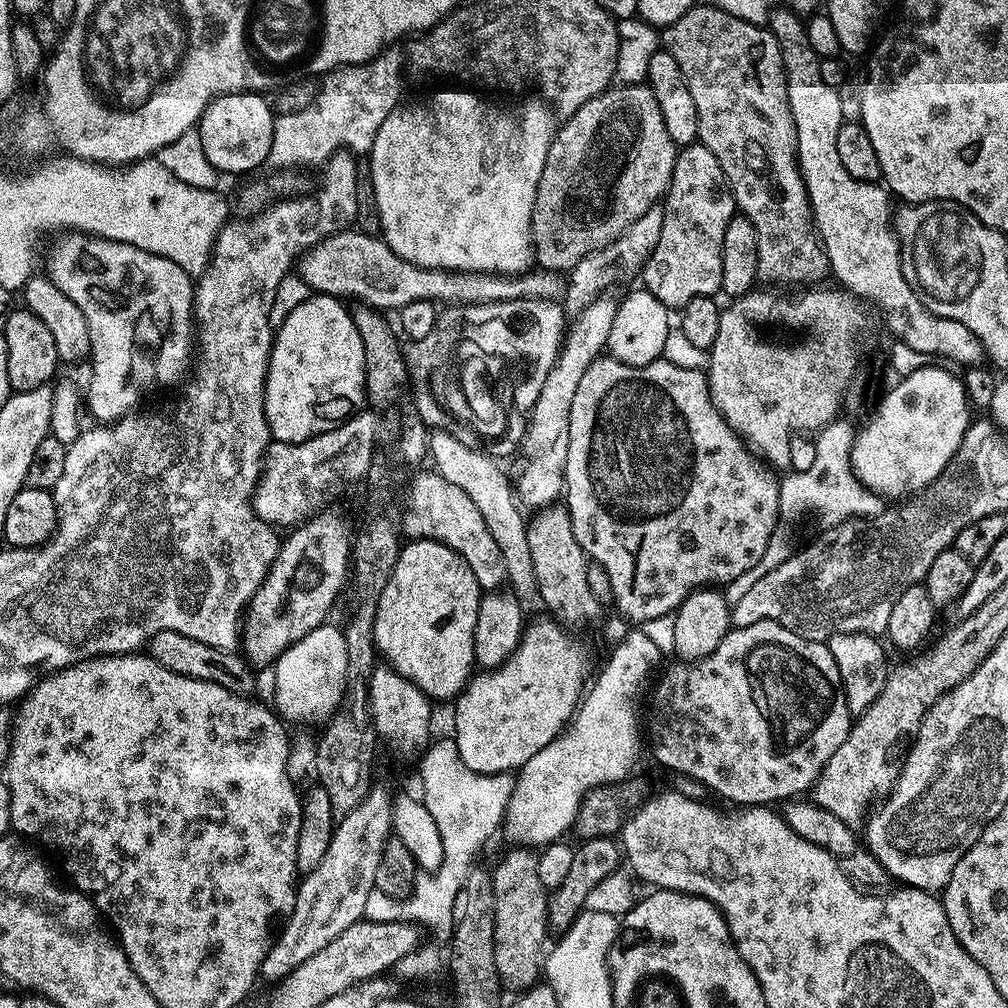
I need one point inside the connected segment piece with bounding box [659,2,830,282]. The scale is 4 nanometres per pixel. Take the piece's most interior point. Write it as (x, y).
(734, 70)

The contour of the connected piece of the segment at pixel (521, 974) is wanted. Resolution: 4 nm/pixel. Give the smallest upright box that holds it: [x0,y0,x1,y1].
[491,846,550,990]

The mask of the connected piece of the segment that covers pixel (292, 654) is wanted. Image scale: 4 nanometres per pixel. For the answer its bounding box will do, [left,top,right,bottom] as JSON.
[274,622,347,722]

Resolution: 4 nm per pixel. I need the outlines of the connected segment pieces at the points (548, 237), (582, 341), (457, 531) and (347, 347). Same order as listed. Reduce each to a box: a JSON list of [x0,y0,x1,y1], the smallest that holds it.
[[532,82,678,274],[514,294,618,510],[402,470,508,594],[264,295,365,443]]

